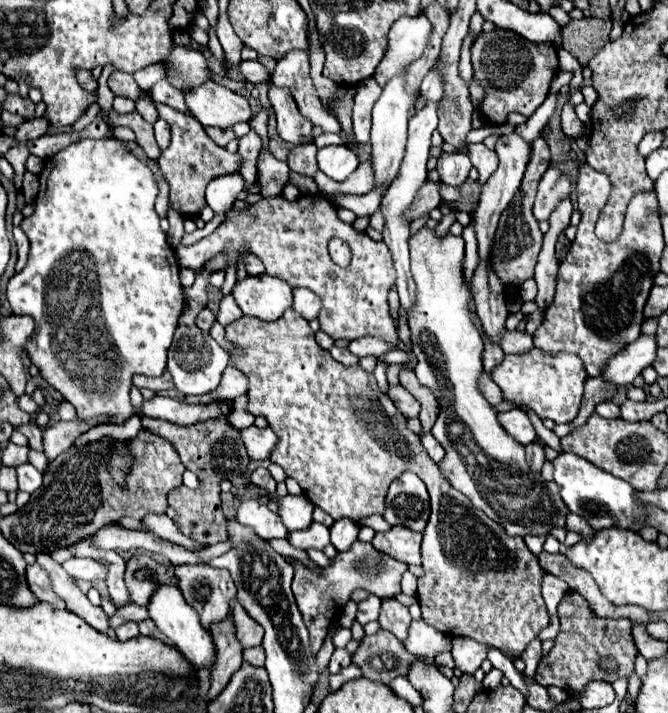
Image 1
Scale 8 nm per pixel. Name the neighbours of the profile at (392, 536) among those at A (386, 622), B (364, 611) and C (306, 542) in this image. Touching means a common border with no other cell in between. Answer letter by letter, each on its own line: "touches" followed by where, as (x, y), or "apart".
A: apart
B: apart
C: apart

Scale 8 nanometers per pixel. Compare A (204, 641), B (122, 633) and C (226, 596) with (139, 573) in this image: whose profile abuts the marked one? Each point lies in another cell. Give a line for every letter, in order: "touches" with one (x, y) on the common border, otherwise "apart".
A: touches (157, 589)
B: apart
C: touches (176, 575)

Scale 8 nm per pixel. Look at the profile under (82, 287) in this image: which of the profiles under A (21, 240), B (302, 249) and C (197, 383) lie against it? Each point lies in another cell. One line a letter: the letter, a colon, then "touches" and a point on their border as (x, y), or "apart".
A: touches (29, 247)
B: touches (176, 258)
C: touches (169, 347)

